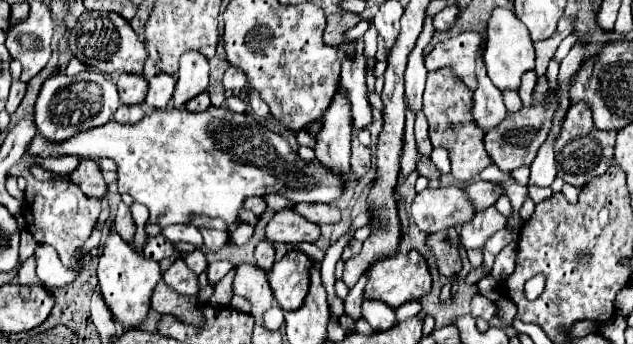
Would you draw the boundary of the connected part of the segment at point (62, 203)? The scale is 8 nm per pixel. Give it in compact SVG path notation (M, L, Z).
M27 170L23 172L23 176L27 178L27 188L25 188L25 200L23 200L21 214L25 218L27 230L33 234L33 238L39 244L53 246L61 262L67 268L73 268L77 264L75 252L91 236L91 230L99 218L99 212L101 212L99 200L85 196L73 182L65 178L53 178L47 182L39 182Z

